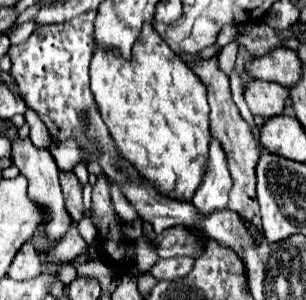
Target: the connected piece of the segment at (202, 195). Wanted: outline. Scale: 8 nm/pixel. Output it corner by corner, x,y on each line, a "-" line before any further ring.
210,136
210,150
208,150
208,162
206,172
200,188
196,190
192,204
198,210
216,210
226,208
228,196
232,190
232,176
228,170
228,160
224,154
224,148
216,136

